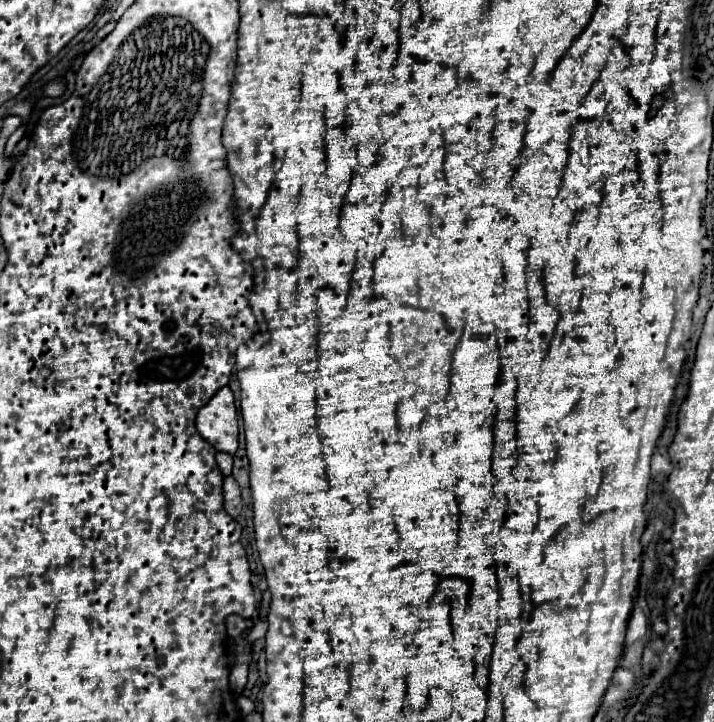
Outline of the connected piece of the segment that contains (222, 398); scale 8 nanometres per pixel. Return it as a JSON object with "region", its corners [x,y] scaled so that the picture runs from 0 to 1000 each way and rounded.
{"region":[[[315,535],[310,537],[293,560],[287,560],[276,573],[276,596],[279,601],[307,626],[329,629],[335,587],[332,587],[332,565],[326,543]]]}

